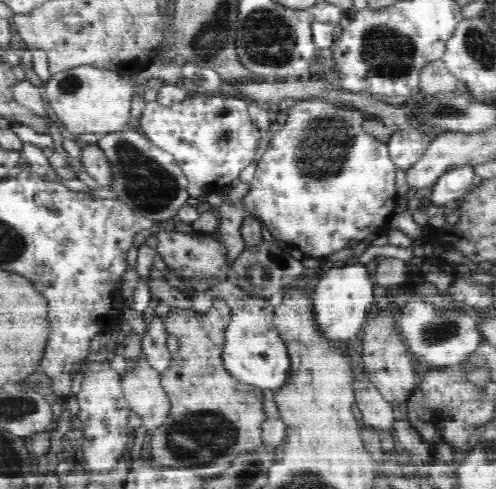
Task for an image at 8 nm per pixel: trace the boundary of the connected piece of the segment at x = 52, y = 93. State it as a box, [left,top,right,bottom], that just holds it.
[46,65,135,138]

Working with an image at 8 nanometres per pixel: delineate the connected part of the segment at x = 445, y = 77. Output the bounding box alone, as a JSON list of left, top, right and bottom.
[420,59,458,96]

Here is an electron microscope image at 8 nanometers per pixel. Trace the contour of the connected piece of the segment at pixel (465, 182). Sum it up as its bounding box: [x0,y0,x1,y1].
[431,166,475,206]

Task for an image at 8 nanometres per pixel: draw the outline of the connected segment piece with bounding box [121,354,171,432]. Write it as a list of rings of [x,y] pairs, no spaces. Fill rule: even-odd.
[[[144,354],[135,367],[122,374],[121,389],[131,410],[143,420],[143,428],[152,432],[162,426],[170,412],[170,401],[161,383],[161,374],[152,369]]]

